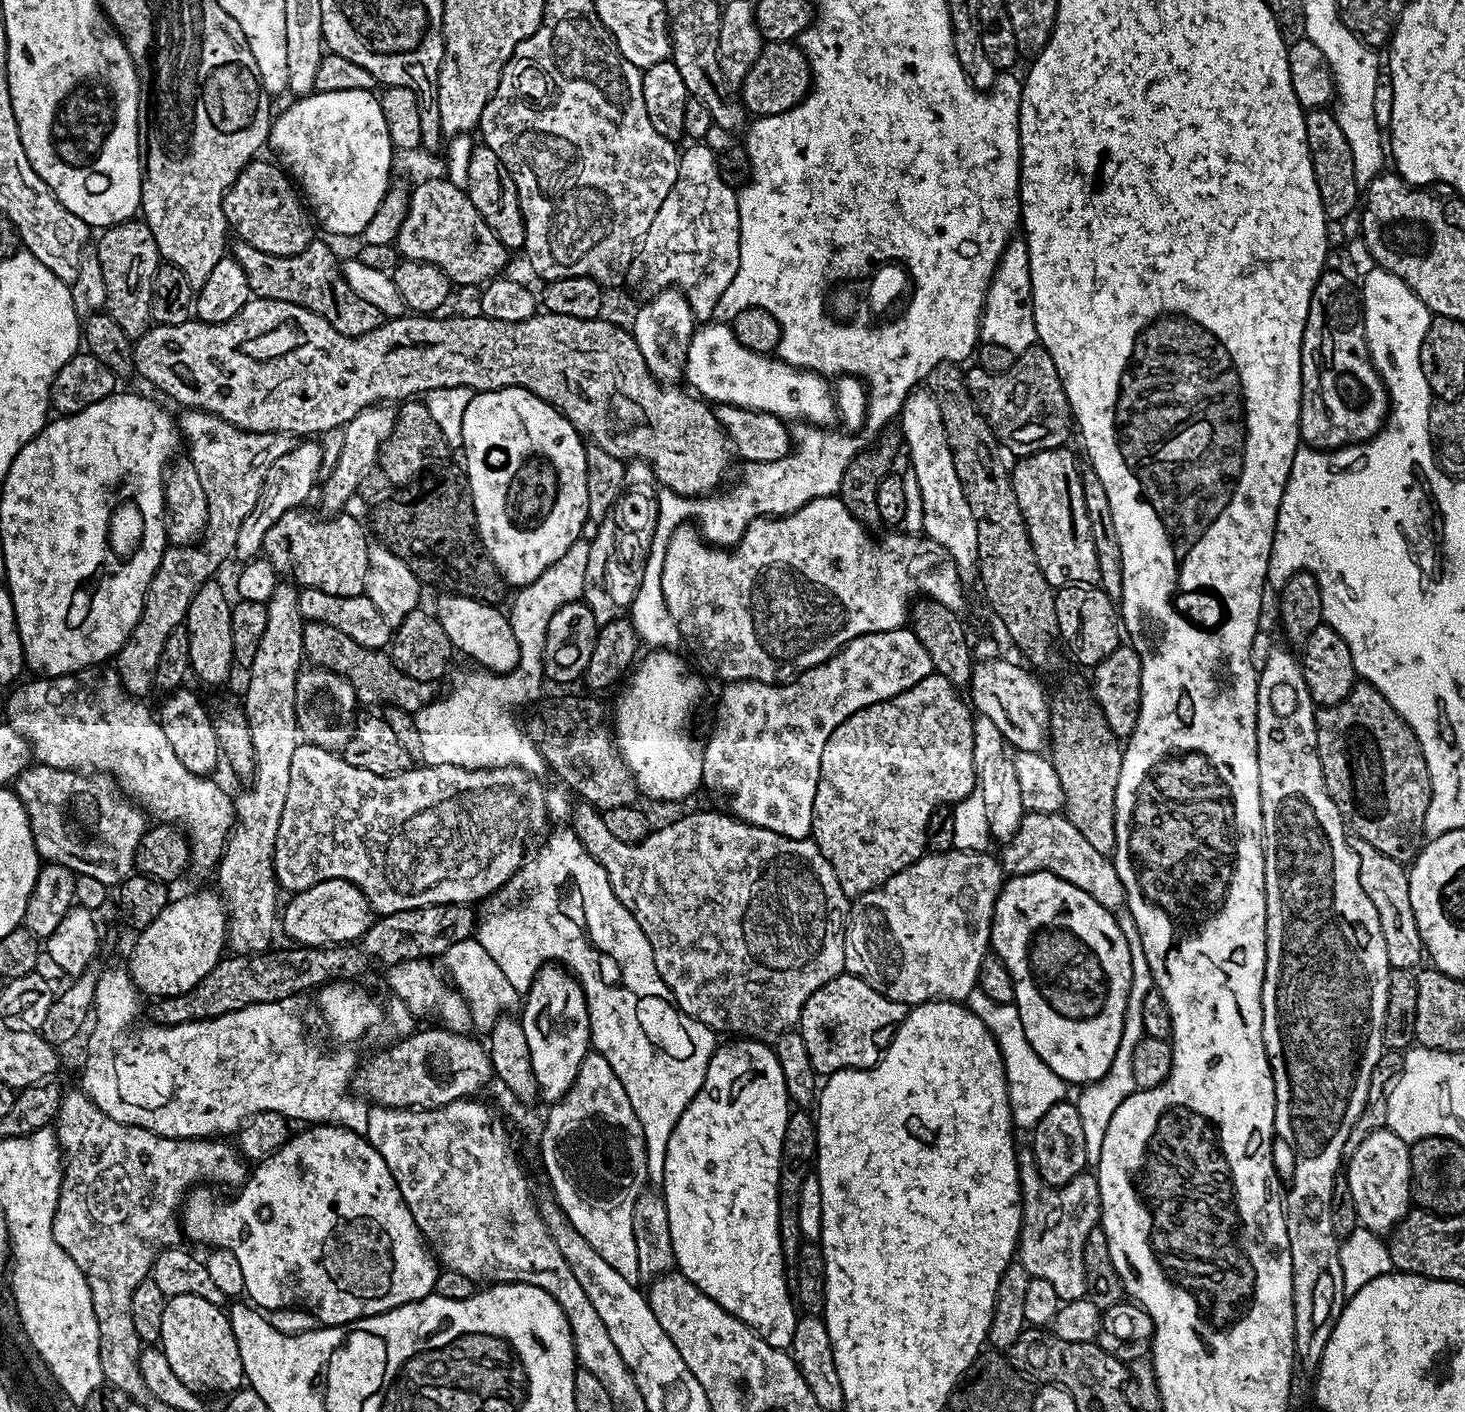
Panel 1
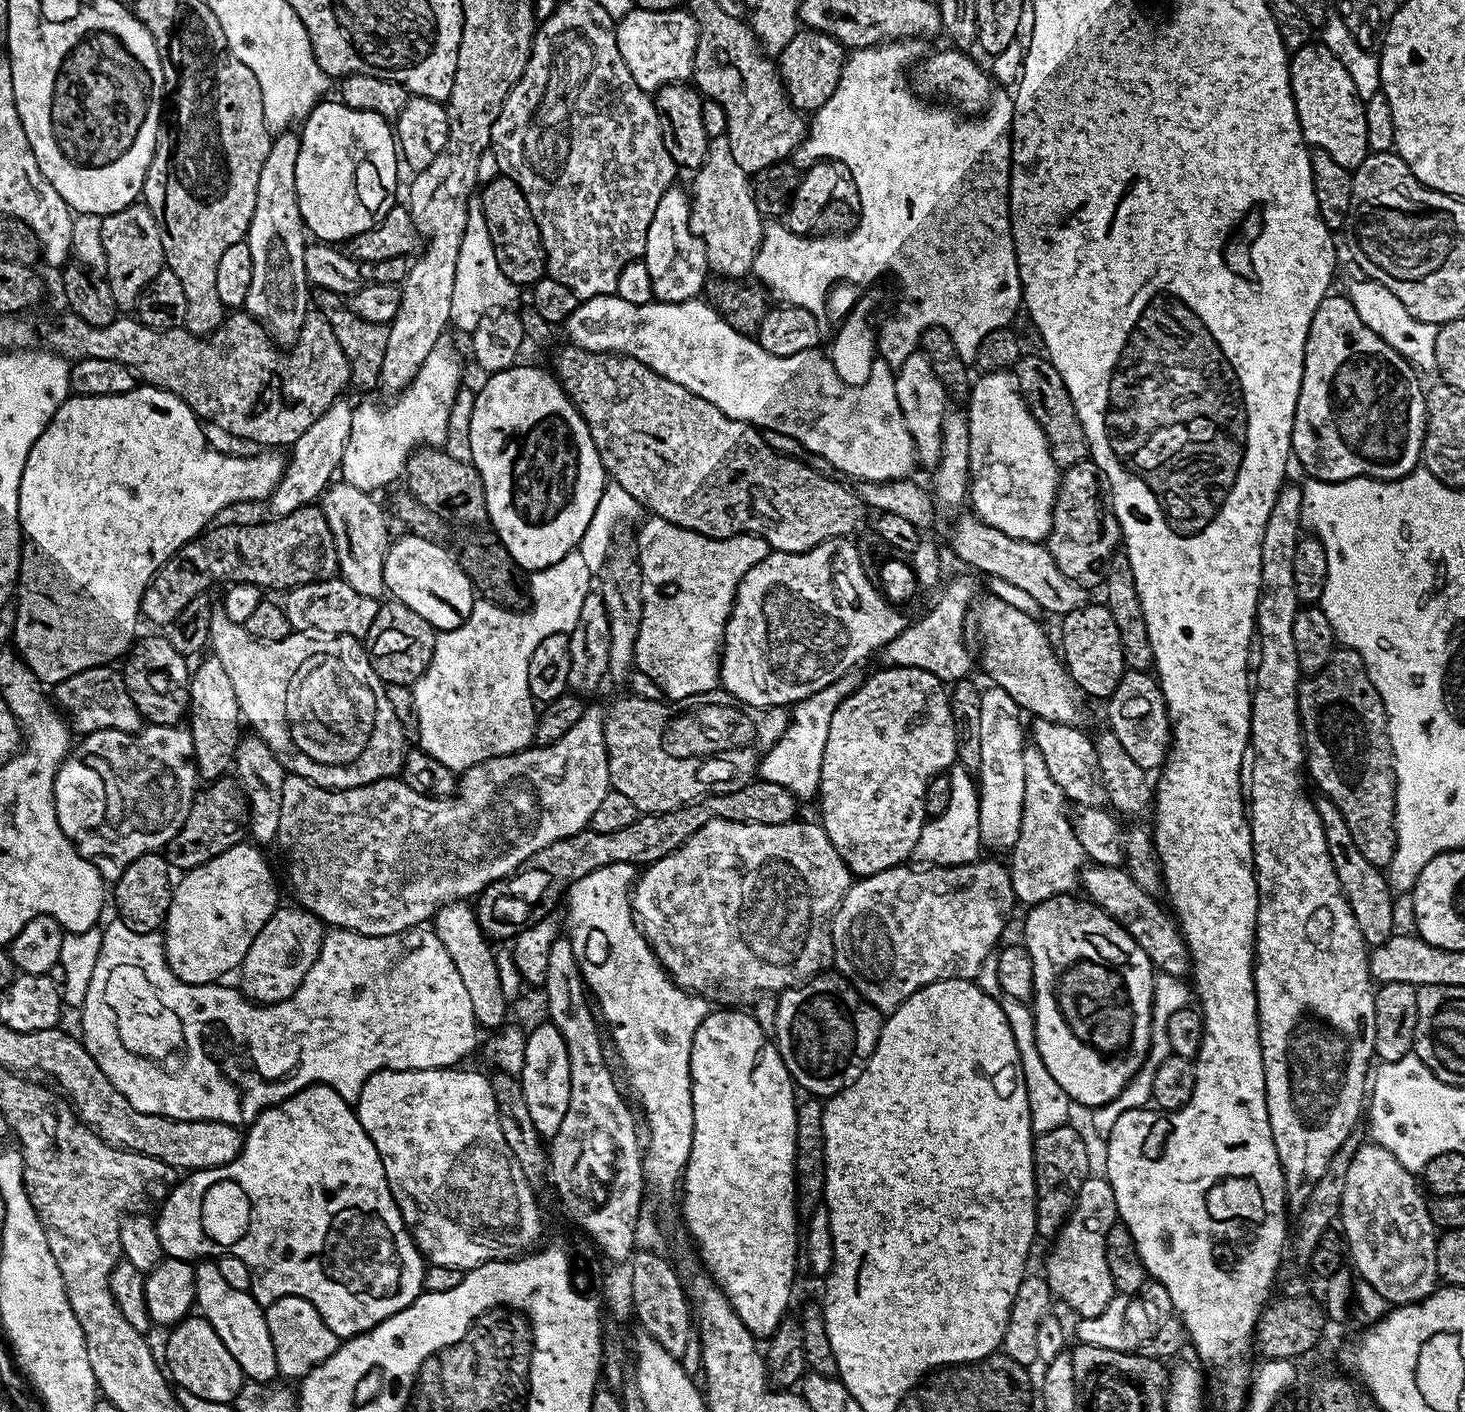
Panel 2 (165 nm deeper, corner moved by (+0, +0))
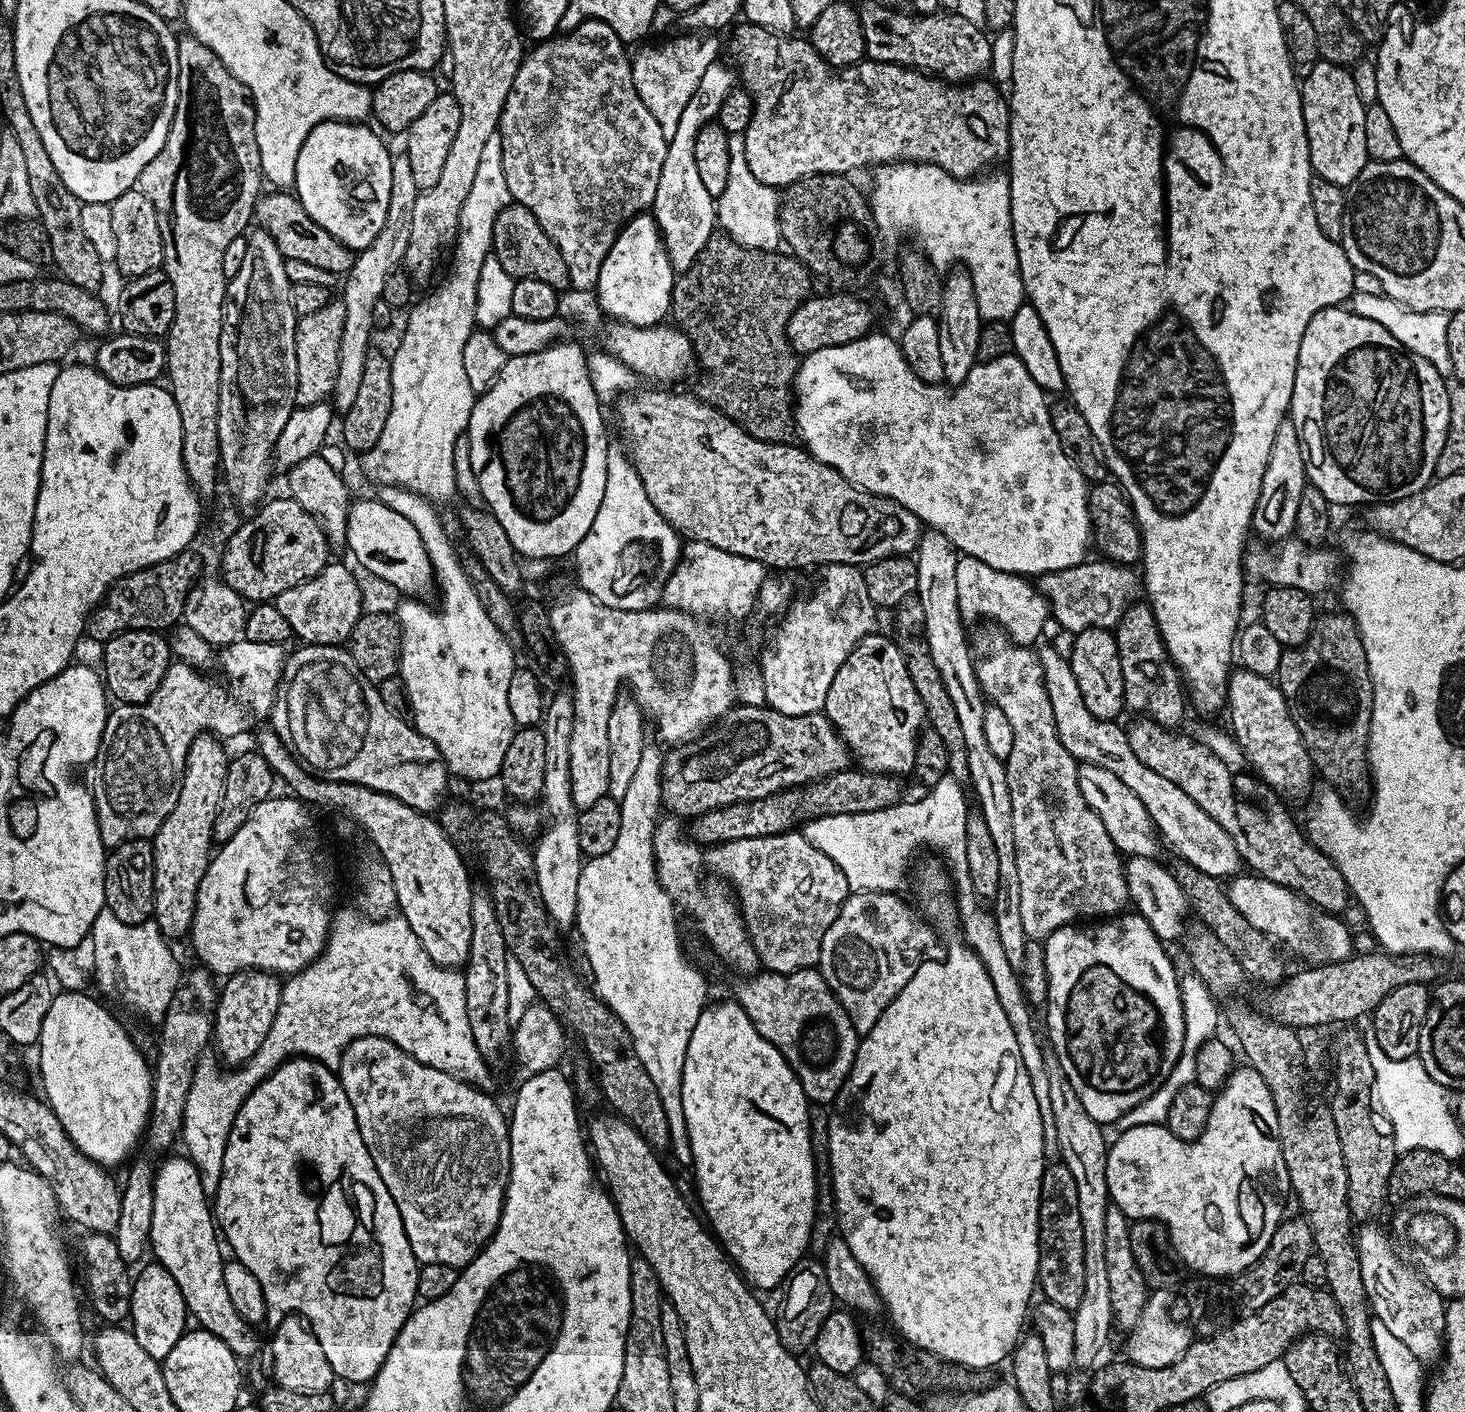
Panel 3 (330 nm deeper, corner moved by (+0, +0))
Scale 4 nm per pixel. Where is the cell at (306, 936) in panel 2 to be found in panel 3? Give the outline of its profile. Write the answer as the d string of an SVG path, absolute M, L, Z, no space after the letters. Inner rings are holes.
M246 968L243 972L236 972L223 981L216 1002L214 1048L216 1044L215 1051L225 1065L245 1064L262 1046L262 1042L266 1042L266 1034L270 1034L270 1026L274 1026L274 1018L280 1009L281 999L282 980L274 972Z

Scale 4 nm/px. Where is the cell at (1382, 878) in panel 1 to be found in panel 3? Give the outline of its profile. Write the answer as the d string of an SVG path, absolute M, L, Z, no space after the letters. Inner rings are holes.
M1237 667L1228 678L1227 712L1232 723L1231 735L1243 752L1245 761L1249 765L1252 763L1253 770L1274 791L1284 796L1304 796L1313 791L1312 759L1302 742L1302 734L1298 734L1298 726L1294 726L1284 692L1275 679Z

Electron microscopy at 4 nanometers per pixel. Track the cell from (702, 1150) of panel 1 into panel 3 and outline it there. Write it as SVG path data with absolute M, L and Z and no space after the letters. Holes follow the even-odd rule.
M728 998L721 1004L709 1003L702 1010L698 1023L694 1025L694 1034L690 1034L690 1042L686 1046L686 1062L682 1066L682 1114L686 1118L688 1141L692 1147L692 1164L696 1178L698 1204L704 1207L703 1215L708 1215L707 1223L720 1247L724 1249L729 1260L736 1265L741 1276L753 1289L776 1288L787 1281L799 1260L805 1259L808 1252L808 1239L812 1236L812 1225L816 1223L816 1163L812 1157L812 1131L808 1125L808 1109L810 1101L802 1090L798 1078L786 1058L750 1022L746 1010L737 1004L735 999Z

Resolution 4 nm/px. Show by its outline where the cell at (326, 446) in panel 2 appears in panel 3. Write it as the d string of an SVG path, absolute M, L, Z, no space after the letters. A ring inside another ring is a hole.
M406 154L393 155L390 170L390 206L386 206L386 222L382 222L382 230L378 230L378 238L374 238L370 246L359 249L350 270L343 277L342 342L338 342L338 378L334 378L330 397L337 413L342 414L350 410L350 406L354 406L354 398L358 395L358 389L362 383L366 358L373 347L372 332L374 333L376 328L374 306L381 300L380 296L387 276L404 264L406 246L410 246L410 221L414 215L414 202L420 191L422 189L414 186L410 158Z

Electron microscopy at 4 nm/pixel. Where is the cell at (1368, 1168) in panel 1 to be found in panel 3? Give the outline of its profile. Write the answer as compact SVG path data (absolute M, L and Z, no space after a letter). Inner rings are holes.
M1376 1222L1365 1223L1361 1227L1365 1228L1361 1232L1359 1229L1358 1235L1355 1237L1356 1253L1362 1266L1362 1286L1366 1286L1370 1311L1375 1319L1382 1322L1382 1326L1386 1326L1386 1330L1390 1330L1390 1334L1395 1334L1410 1349L1410 1354L1414 1354L1416 1360L1421 1362L1439 1361L1444 1350L1445 1297L1441 1296L1439 1287L1432 1285L1431 1288L1410 1265L1403 1264L1396 1257L1396 1252L1392 1249L1393 1237L1391 1235L1388 1237L1378 1225L1372 1223Z

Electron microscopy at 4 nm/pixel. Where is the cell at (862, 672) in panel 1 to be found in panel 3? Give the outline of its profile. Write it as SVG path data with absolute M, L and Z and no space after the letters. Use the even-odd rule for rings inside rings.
M961 555L958 559L958 606L965 621L993 620L1008 631L1007 639L1014 644L1032 646L1044 632L1044 623L1050 620L1048 601L1031 579L1014 572L994 570L973 556Z

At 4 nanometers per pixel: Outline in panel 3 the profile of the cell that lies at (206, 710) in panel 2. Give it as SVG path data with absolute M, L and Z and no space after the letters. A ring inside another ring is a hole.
M209 732L195 738L187 752L180 797L152 839L154 919L160 933L172 942L179 936L187 937L192 931L198 886L214 855L213 826L221 806L230 759L224 746L220 738Z

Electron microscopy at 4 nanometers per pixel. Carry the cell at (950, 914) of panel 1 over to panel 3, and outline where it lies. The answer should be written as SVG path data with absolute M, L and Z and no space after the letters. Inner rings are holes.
M895 892L851 893L840 907L838 918L830 922L830 930L826 930L822 938L818 971L846 1010L857 1034L870 1031L874 1022L882 1018L882 1010L898 998L902 986L906 986L906 982L910 982L910 978L914 978L914 974L925 965L939 961L942 956L942 944L940 948L936 941L937 929L911 903L908 905L902 896Z

